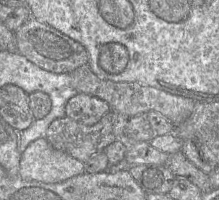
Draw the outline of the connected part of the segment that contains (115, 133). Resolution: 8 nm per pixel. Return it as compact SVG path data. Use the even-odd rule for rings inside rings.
M110 110L94 125L88 126L67 116L55 119L45 139L55 149L85 163L118 139L125 139L127 116Z

